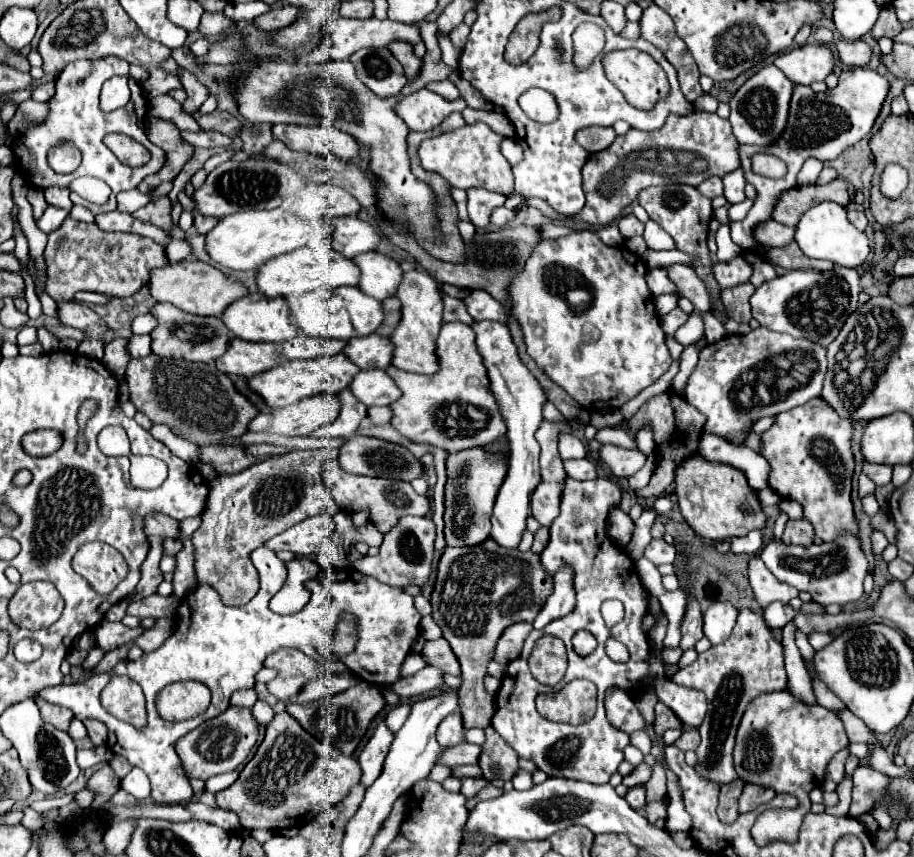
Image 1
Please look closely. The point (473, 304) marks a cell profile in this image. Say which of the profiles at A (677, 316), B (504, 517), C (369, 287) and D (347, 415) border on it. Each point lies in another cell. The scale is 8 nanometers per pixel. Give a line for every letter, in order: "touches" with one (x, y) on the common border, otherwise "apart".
A: touches (661, 326)
B: touches (492, 320)
C: apart
D: apart

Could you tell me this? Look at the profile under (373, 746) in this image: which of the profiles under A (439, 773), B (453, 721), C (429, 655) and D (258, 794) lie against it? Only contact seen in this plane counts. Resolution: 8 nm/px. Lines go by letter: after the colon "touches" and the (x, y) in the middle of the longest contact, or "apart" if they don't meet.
A: apart
B: apart
C: apart
D: touches (361, 770)

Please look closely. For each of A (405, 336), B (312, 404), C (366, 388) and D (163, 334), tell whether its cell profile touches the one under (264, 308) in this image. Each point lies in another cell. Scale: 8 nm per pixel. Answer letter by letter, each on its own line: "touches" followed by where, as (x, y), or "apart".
A: apart
B: apart
C: apart
D: touches (225, 325)

